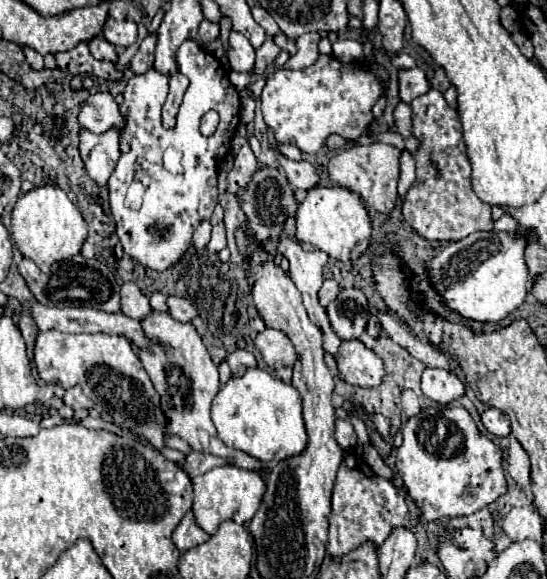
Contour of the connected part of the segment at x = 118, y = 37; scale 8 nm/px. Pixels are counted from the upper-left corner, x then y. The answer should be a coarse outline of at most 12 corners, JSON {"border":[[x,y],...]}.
{"border":[[107,18],[103,36],[127,48],[137,40],[133,20]]}

